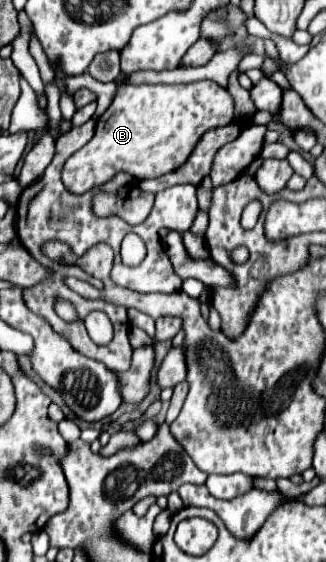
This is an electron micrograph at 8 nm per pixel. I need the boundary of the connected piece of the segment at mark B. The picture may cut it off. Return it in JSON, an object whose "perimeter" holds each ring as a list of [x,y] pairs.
{"perimeter":[[[215,81],[179,85],[123,85],[113,103],[97,119],[93,139],[73,153],[63,167],[63,183],[71,193],[101,187],[117,173],[151,179],[175,171],[189,159],[205,131],[233,121],[233,99]]]}

